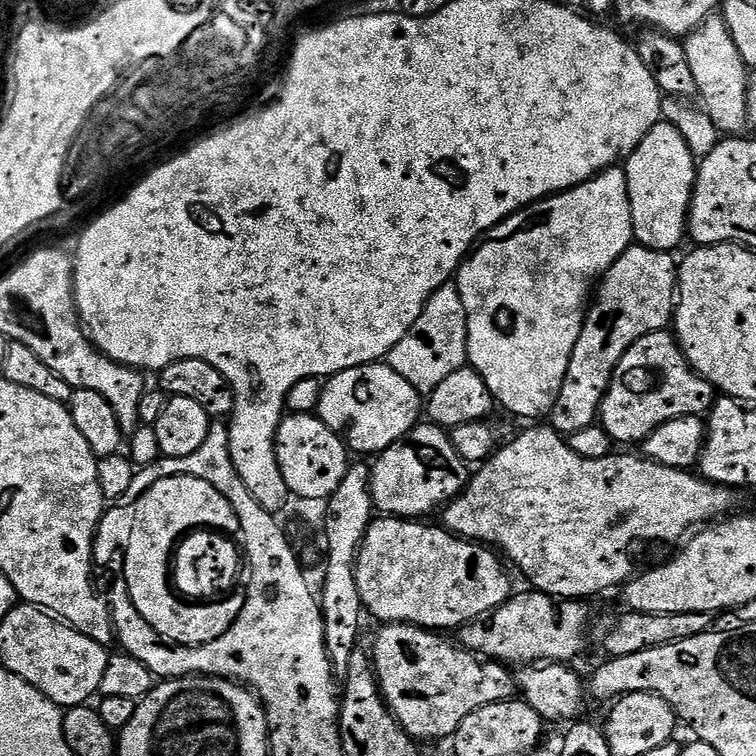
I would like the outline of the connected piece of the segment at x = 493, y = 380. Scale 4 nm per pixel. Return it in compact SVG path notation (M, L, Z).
M613 166L597 173L581 184L558 192L555 196L546 196L521 208L512 216L508 216L500 224L495 224L490 231L484 233L482 239L473 247L470 255L460 266L460 271L454 277L456 289L460 291L462 306L466 310L468 319L468 359L467 363L486 382L493 401L500 404L512 416L521 416L524 422L536 422L539 416L547 417L556 405L558 394L562 390L562 382L566 378L566 370L570 366L570 358L574 354L574 346L582 334L585 315L590 307L590 293L594 285L603 277L605 272L627 248L633 247L632 215L630 214L630 194L628 193L628 179L623 167Z

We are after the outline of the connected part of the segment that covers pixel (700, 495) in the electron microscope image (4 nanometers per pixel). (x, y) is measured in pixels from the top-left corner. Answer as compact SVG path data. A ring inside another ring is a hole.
M540 426L525 427L528 428L525 432L518 433L505 448L503 446L497 447L492 455L479 465L478 471L480 473L477 476L475 473L469 479L463 491L455 498L447 501L446 507L443 509L443 512L445 512L442 524L447 531L459 534L461 537L473 542L483 542L488 546L495 545L505 557L508 555L520 567L521 574L532 583L529 585L537 592L553 598L559 598L560 600L580 600L581 598L588 598L584 596L596 596L599 592L606 591L607 588L617 587L616 589L619 589L632 576L631 570L628 570L627 556L627 552L631 548L636 548L639 544L672 544L675 540L681 539L680 541L683 541L697 526L715 522L727 517L733 511L733 489L723 484L713 484L712 481L705 480L703 476L693 474L691 471L683 468L671 468L670 466L656 464L653 460L647 459L640 454L637 454L637 456L613 454L606 458L582 458L578 454L574 454L574 450L570 450L565 437L557 432L555 428L551 426L545 426L545 428L536 427Z

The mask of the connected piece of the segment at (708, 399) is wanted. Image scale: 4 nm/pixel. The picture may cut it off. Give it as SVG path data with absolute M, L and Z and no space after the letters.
M671 331L651 332L618 362L600 403L599 423L617 445L643 442L658 426L683 416L703 417L718 399L712 383L688 365L688 359Z

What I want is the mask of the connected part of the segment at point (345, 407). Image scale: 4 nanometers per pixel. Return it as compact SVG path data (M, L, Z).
M386 362L363 364L323 381L315 415L353 453L379 454L416 427L422 416L422 396Z

